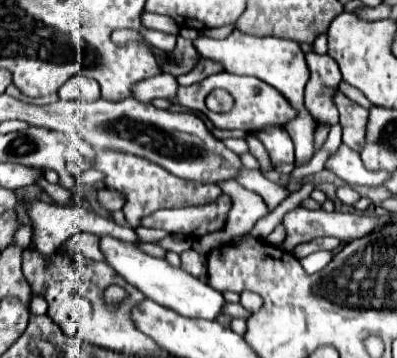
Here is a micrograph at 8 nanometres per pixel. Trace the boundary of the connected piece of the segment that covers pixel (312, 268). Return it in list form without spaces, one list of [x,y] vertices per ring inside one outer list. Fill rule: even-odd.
[[[320,251],[320,253],[314,253],[314,255],[304,257],[304,259],[300,261],[300,265],[302,265],[302,269],[304,269],[306,273],[316,273],[316,271],[324,269],[324,267],[330,263],[330,259],[332,259],[332,253],[330,253],[330,251]]]

